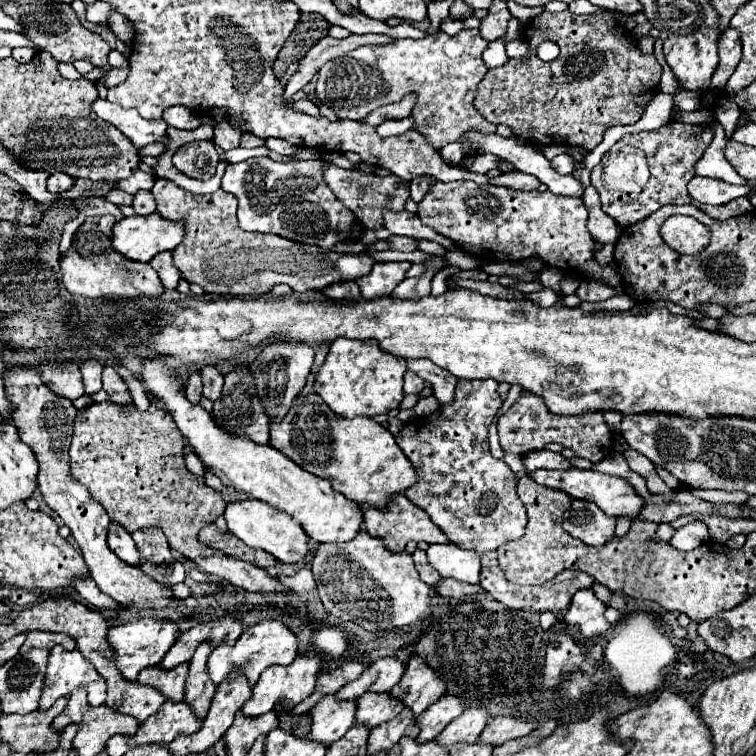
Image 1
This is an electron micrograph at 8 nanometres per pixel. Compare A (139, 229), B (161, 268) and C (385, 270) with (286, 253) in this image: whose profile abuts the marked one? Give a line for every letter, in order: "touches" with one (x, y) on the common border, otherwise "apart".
A: touches (176, 221)
B: touches (175, 265)
C: touches (367, 273)

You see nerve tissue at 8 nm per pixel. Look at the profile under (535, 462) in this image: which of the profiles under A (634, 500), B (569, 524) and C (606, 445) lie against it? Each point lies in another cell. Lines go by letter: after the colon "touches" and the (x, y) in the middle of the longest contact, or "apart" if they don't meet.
A: touches (550, 469)
B: apart
C: touches (533, 451)

